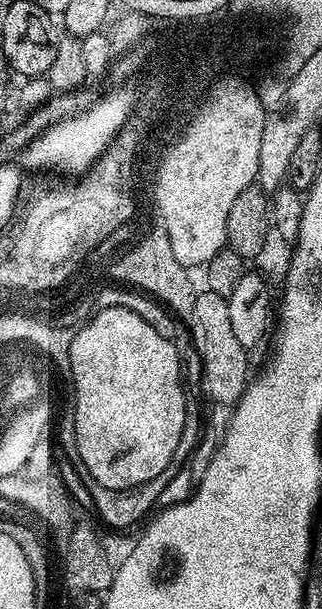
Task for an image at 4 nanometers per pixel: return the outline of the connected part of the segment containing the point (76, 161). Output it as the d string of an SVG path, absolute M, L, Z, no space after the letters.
M131 89L106 90L91 106L65 121L51 125L20 152L22 165L31 171L55 171L69 177L82 177L95 163L97 153L123 123L133 99Z

